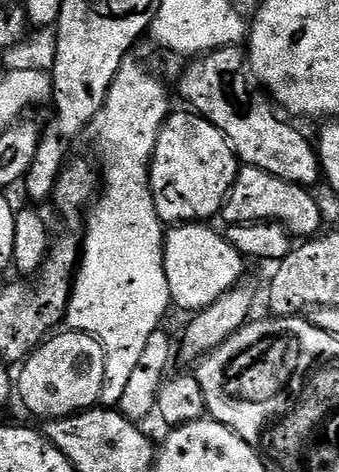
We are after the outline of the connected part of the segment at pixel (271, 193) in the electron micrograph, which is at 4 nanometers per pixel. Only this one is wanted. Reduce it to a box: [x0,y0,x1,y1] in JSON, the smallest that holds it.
[219,167,323,238]

